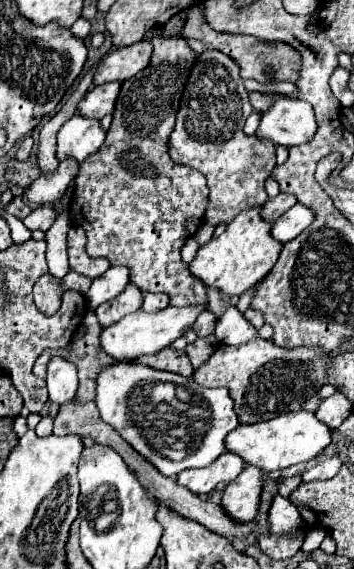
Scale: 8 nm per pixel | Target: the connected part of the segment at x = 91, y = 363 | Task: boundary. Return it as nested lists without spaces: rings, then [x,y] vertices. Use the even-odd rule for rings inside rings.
[[[88,311],[86,313],[83,319],[83,324],[86,327],[86,333],[84,334],[84,337],[80,341],[72,342],[72,345],[70,345],[71,350],[45,350],[35,361],[36,364],[34,364],[33,367],[33,374],[37,377],[45,379],[47,373],[47,364],[49,363],[50,359],[57,355],[64,357],[64,359],[71,361],[78,367],[79,388],[76,393],[76,398],[78,401],[90,401],[90,399],[95,399],[96,396],[96,377],[98,377],[100,369],[102,369],[102,367],[106,367],[106,365],[110,365],[110,363],[114,363],[114,359],[112,359],[108,353],[104,353],[104,351],[102,351],[102,347],[99,345],[101,326],[98,323],[94,311]]]

